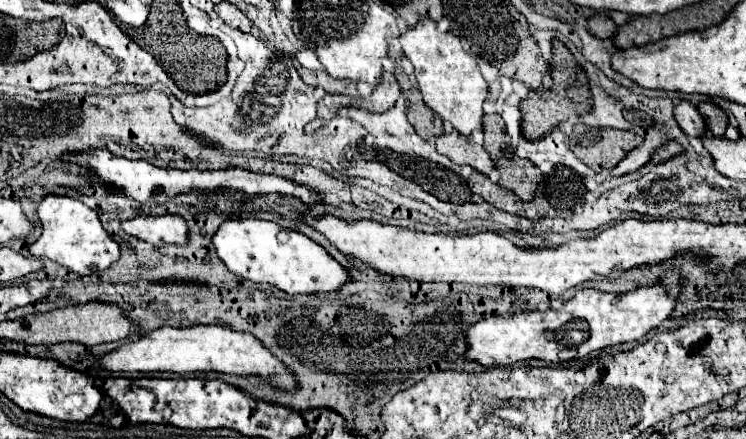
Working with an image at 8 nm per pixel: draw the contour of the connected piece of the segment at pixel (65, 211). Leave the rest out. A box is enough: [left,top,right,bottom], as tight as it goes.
[29,195,121,275]

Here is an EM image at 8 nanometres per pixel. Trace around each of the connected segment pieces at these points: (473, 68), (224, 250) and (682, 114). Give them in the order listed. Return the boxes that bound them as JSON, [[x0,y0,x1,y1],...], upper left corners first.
[[401,19,487,137],[213,219,351,295],[675,101,709,139]]

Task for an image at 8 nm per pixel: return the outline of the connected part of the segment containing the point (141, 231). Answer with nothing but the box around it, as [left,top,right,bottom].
[121,215,189,247]

